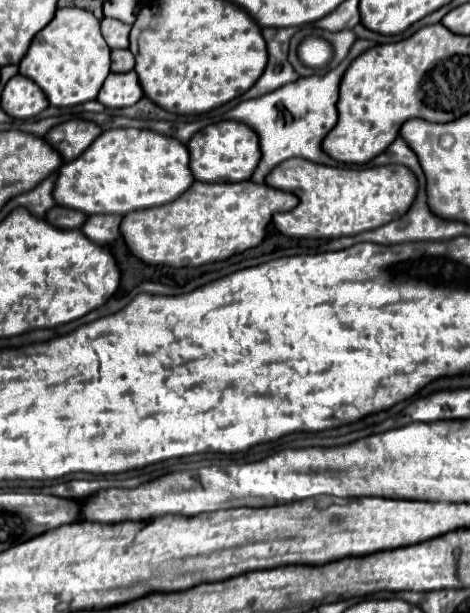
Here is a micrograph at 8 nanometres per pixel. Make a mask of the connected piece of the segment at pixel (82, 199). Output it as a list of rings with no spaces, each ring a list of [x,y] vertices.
[[[112,128],[100,134],[90,148],[72,162],[62,164],[54,188],[60,206],[92,214],[128,214],[142,208],[162,206],[182,196],[194,182],[188,148],[154,130]]]

